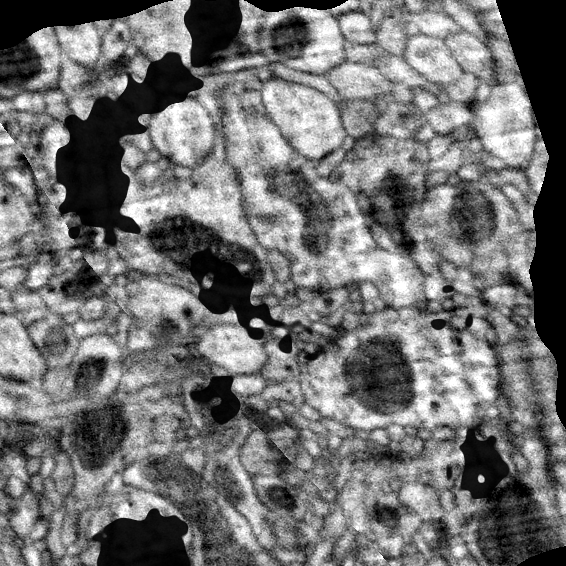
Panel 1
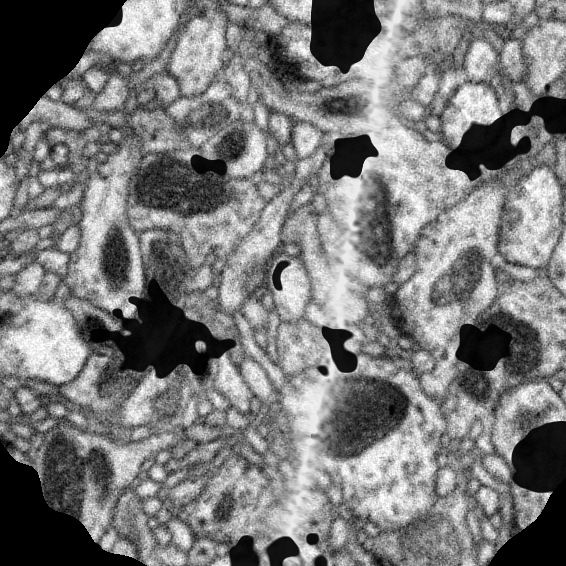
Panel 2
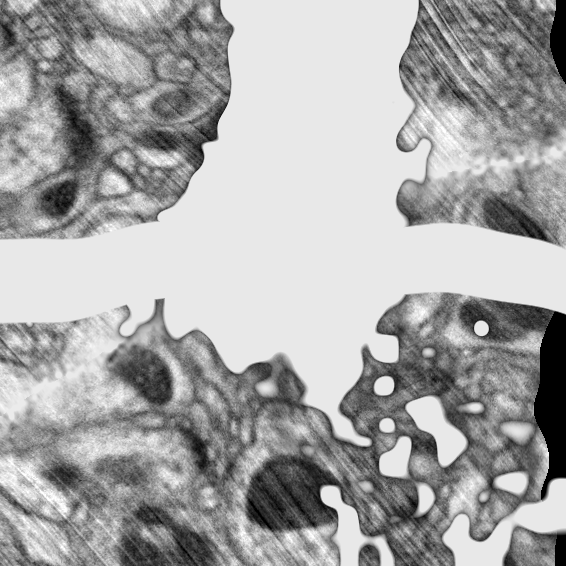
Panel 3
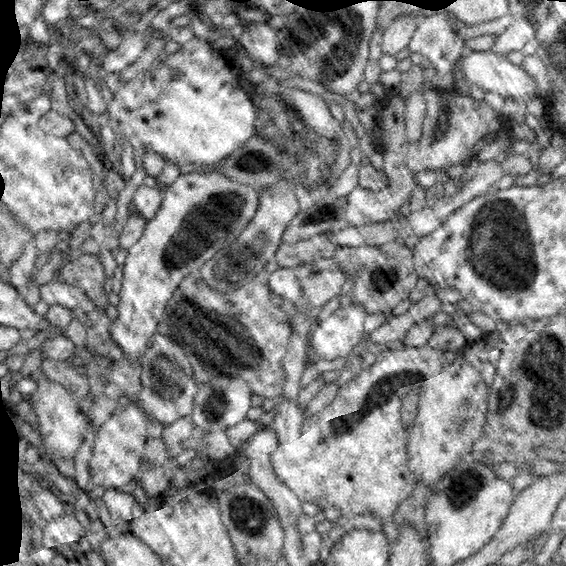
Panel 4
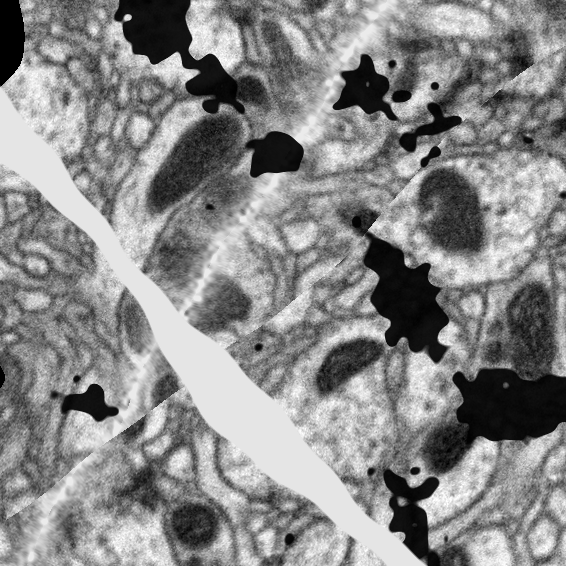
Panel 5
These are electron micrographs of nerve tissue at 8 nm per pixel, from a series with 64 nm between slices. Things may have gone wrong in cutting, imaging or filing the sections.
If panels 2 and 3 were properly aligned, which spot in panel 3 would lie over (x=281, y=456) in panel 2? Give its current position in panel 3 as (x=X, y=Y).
(x=351, y=458)

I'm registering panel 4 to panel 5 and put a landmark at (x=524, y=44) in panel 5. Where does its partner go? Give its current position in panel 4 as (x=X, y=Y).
(x=550, y=102)

